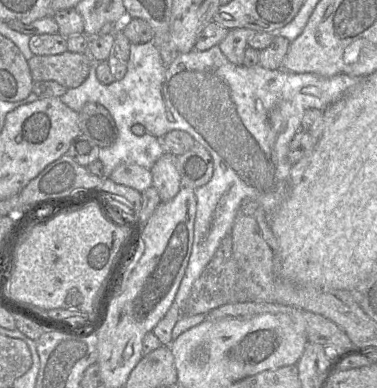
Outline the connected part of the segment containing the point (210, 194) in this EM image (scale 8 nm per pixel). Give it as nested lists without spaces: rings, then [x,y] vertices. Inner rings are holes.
[[[149,41],[144,44],[130,44],[130,54],[127,61],[127,70],[125,76],[121,80],[113,81],[108,85],[102,84],[98,81],[96,77],[97,63],[99,62],[92,61],[92,67],[90,68],[86,80],[80,86],[73,89],[68,89],[67,92],[60,97],[60,100],[66,106],[68,106],[70,109],[77,113],[87,102],[96,102],[103,105],[113,117],[118,129],[117,140],[113,146],[109,148],[100,148],[99,150],[98,160],[103,164],[104,178],[109,178],[113,170],[122,163],[136,164],[148,170],[151,170],[156,161],[164,154],[164,151],[161,146],[161,139],[172,130],[182,130],[187,132],[197,143],[204,146],[212,157],[214,170],[211,179],[207,184],[195,189],[196,216],[194,221],[194,238],[192,244],[192,251],[185,271],[185,275],[180,283],[179,289],[174,299],[174,302],[178,304],[179,307],[182,306],[183,302],[185,302],[185,300],[189,297],[194,282],[199,278],[207,264],[211,261],[222,240],[230,234],[235,216],[241,203],[245,199],[255,200],[260,203],[267,215],[270,215],[281,205],[281,203],[287,197],[289,192],[289,177],[292,167],[292,164],[288,159],[289,144],[294,138],[294,136],[301,131],[301,122],[304,113],[309,109],[318,109],[324,111],[331,104],[335,103],[341,97],[343,97],[360,80],[346,74],[338,74],[332,77],[322,77],[313,73],[292,73],[284,69],[268,70],[260,67],[259,65],[255,67],[234,65],[224,56],[221,49],[219,48],[219,45],[213,46],[206,51],[196,51],[193,49],[188,53],[178,54],[178,56],[169,66],[164,66],[161,60],[161,55],[152,43],[152,41]],[[134,124],[143,125],[146,130],[145,134],[142,136],[136,136],[135,134],[133,134],[131,131],[131,127]]]

